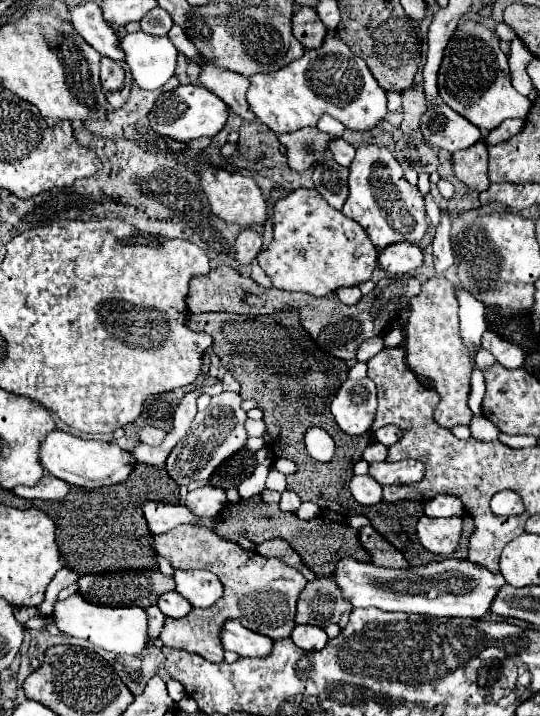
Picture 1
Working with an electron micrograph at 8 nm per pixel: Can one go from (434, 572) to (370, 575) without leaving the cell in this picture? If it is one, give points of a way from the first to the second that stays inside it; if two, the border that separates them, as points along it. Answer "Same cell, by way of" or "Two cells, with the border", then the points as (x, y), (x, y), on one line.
Same cell, by way of (402, 573)

